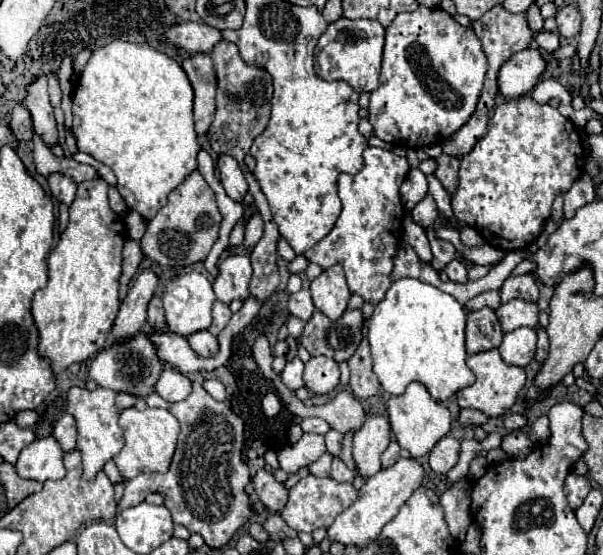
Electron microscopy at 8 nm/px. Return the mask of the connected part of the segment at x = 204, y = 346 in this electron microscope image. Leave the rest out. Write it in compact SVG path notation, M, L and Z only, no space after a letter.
M201 330L201 332L191 334L191 336L187 338L187 342L189 342L189 346L191 346L199 356L203 356L203 358L207 358L207 356L211 356L211 354L217 354L217 350L219 350L217 338L211 336L207 330Z

